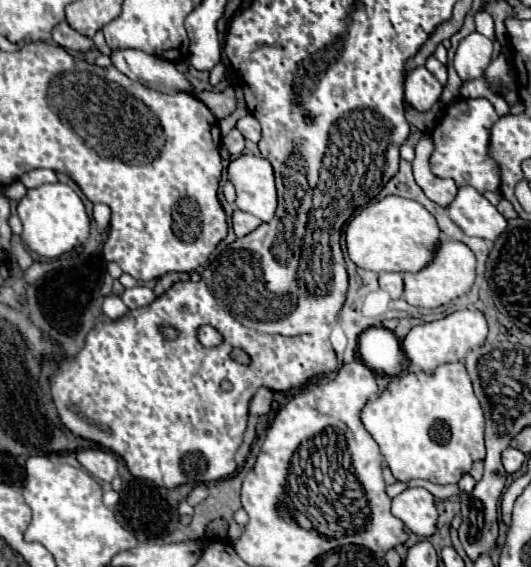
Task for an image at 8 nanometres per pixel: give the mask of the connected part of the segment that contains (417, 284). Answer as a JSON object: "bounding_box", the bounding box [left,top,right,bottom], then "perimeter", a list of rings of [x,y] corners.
{"bounding_box":[404,238,476,308],"perimeter":[[[442,238],[434,250],[432,262],[418,272],[404,272],[404,300],[418,308],[438,308],[450,300],[466,294],[472,288],[476,276],[476,258],[472,250],[458,240]]]}

